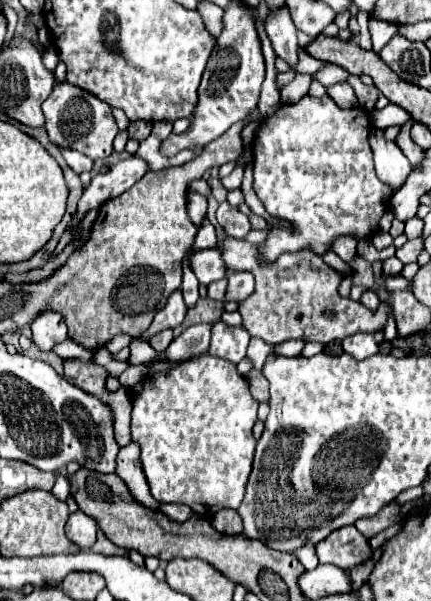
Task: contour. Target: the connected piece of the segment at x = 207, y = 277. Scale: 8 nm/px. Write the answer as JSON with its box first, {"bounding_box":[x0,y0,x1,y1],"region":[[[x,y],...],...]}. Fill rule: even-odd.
{"bounding_box":[188,249,226,285],"region":[[[198,249],[198,251],[190,251],[188,253],[188,259],[190,259],[190,267],[192,267],[194,275],[204,285],[226,277],[224,261],[222,261],[218,249]]]}

